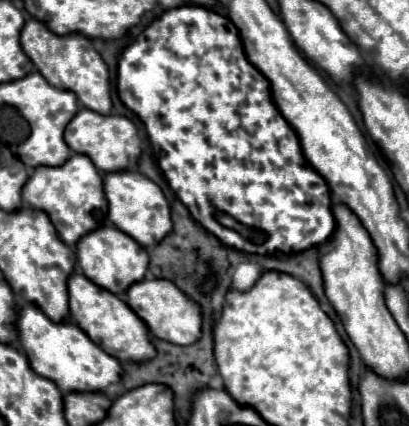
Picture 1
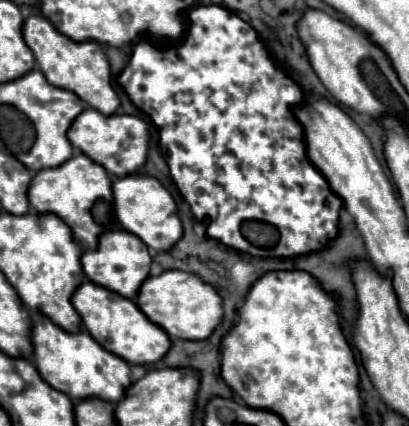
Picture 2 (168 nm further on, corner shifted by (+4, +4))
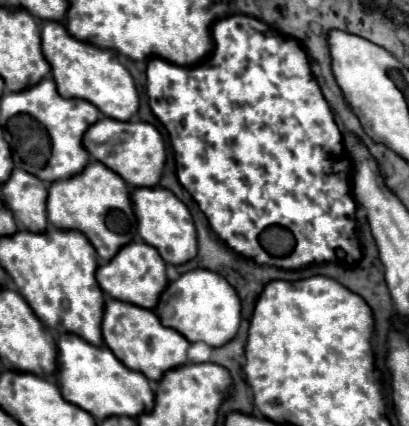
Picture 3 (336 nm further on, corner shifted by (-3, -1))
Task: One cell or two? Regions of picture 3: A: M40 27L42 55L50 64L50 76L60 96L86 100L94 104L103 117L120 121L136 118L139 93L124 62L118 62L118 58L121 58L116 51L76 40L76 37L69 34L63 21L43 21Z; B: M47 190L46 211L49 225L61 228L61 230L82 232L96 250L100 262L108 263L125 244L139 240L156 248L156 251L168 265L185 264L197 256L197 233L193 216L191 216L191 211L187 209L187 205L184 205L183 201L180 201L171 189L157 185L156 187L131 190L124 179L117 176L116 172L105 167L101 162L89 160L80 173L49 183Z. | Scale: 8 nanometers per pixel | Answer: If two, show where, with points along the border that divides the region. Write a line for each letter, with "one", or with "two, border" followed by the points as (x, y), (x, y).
A: one
B: two, border (131, 190), (131, 207), (140, 239)

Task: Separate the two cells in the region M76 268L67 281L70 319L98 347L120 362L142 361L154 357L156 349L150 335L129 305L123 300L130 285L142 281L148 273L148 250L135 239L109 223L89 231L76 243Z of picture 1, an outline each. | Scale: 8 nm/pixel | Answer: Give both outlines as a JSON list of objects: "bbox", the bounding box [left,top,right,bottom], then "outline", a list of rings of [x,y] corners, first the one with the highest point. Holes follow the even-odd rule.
[{"bbox":[75,222,148,297],"outline":[[[107,222],[78,239],[75,252],[77,271],[96,283],[98,287],[120,297],[124,296],[130,285],[142,281],[148,273],[148,250]]]},{"bbox":[67,271,156,362],"outline":[[[78,271],[70,275],[67,290],[70,319],[103,351],[120,362],[140,362],[154,357],[156,349],[151,344],[147,326],[125,303],[123,297],[98,287],[96,283],[86,279],[85,275]]]}]

